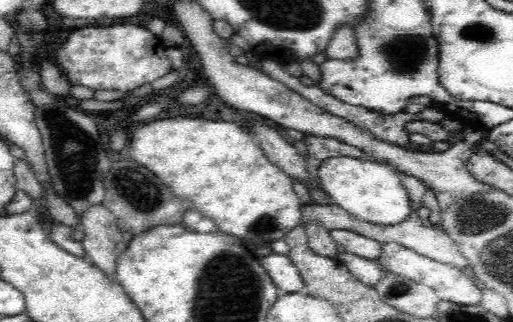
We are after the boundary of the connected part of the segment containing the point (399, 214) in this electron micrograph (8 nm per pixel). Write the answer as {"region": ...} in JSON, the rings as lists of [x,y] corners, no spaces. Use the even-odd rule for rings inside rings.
{"region":[[[348,156],[328,157],[318,168],[317,180],[320,180],[319,186],[330,200],[360,220],[392,226],[410,214],[407,190],[392,165]]]}

